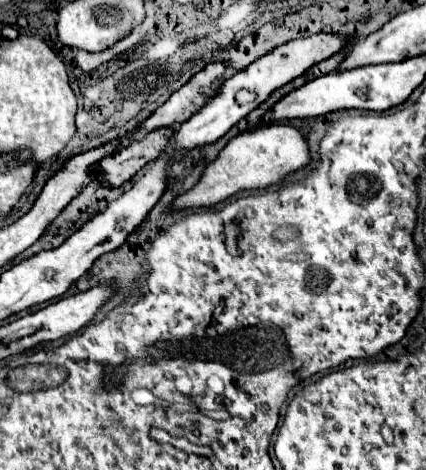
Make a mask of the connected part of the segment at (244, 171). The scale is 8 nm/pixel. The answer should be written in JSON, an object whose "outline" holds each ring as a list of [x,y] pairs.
{"outline":[[[273,124],[273,126],[261,126],[253,132],[243,132],[227,142],[227,146],[213,160],[213,166],[205,168],[201,182],[197,182],[193,190],[175,198],[171,210],[179,212],[191,208],[211,208],[241,190],[261,190],[271,184],[279,184],[283,178],[305,168],[309,162],[311,154],[307,140],[293,126]]]}

